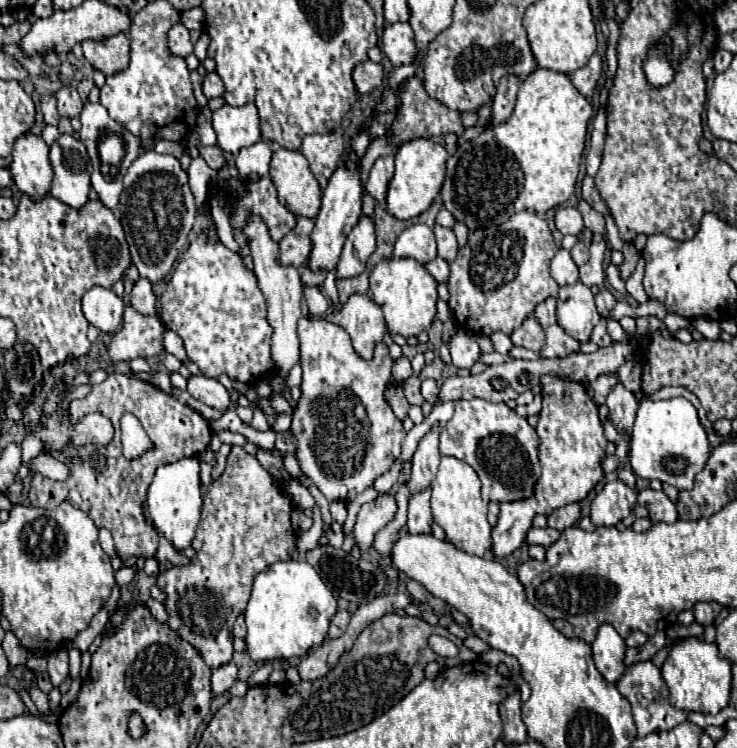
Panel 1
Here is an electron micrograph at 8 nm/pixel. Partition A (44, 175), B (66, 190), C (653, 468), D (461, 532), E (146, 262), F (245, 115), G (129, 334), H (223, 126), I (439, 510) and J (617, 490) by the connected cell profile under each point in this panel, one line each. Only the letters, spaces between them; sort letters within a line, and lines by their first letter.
A
B
C
D I
E
F H
G
J

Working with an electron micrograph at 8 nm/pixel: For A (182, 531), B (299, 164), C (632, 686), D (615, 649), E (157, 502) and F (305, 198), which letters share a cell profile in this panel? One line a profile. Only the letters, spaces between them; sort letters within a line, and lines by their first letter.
A E
B F
C
D

